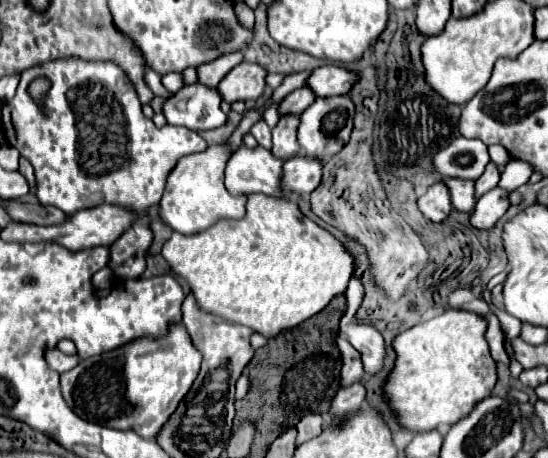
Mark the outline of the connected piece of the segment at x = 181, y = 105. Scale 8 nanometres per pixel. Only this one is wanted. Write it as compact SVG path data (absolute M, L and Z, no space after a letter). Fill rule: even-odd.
M195 82L169 98L163 106L163 114L169 124L191 130L211 130L227 120L219 104L221 96L217 88L207 88L205 84Z

